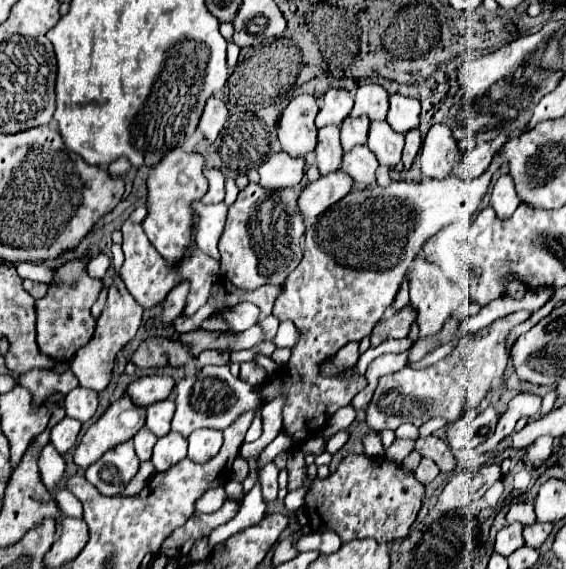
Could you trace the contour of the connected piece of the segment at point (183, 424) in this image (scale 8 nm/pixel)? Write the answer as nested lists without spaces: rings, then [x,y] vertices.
[[[213,365],[201,367],[195,375],[183,377],[175,389],[177,389],[177,397],[175,397],[177,409],[175,409],[171,429],[181,433],[183,437],[189,437],[195,429],[201,429],[201,427],[221,431],[223,427],[229,427],[247,409],[255,409],[257,419],[261,415],[257,387],[251,387],[249,383],[233,377],[229,373],[229,367],[213,367]]]

